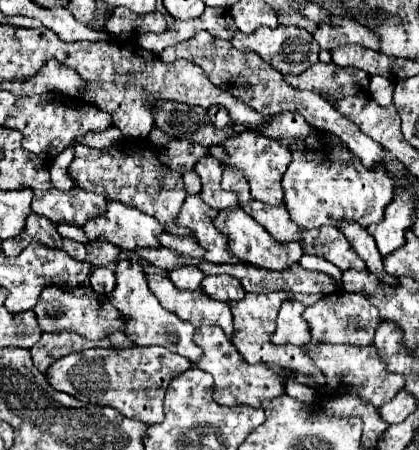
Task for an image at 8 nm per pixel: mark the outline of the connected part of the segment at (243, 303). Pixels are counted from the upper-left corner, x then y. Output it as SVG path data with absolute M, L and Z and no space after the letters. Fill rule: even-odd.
M270 292L270 294L246 294L242 300L238 302L230 302L230 310L234 316L234 336L232 336L232 344L238 348L238 352L242 354L242 358L250 364L258 364L258 362L276 362L278 366L282 366L284 370L296 370L296 372L306 372L312 374L318 384L324 384L322 374L318 372L318 368L314 368L312 360L302 354L300 346L274 346L268 342L268 336L274 332L274 324L276 324L276 314L280 310L280 306L288 300L296 300L304 306L312 306L316 304L320 298L324 298L324 294L316 292L316 294L290 294L290 292Z

